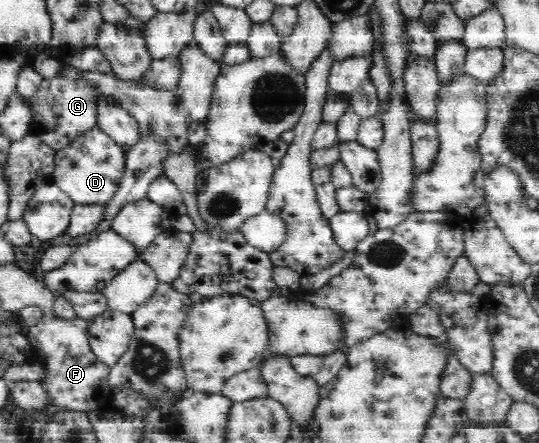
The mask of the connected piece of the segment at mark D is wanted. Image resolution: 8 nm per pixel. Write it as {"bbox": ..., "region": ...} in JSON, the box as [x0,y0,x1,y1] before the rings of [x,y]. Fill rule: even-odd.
{"bbox":[53,126,127,204],"region":[[[93,126],[88,130],[81,131],[67,145],[57,150],[53,177],[55,184],[61,188],[77,204],[107,204],[117,193],[121,179],[125,173],[127,163],[126,151],[122,145],[115,142],[111,136],[103,131],[99,126]]]}

